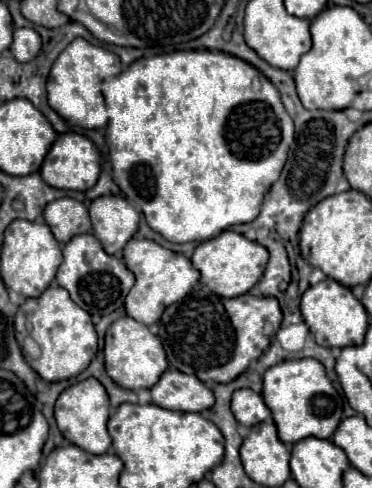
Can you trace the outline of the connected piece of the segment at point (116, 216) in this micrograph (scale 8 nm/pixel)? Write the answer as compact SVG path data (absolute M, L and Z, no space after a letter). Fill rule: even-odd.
M104 195L90 203L93 234L108 255L124 249L138 231L140 215L128 199L120 195Z

